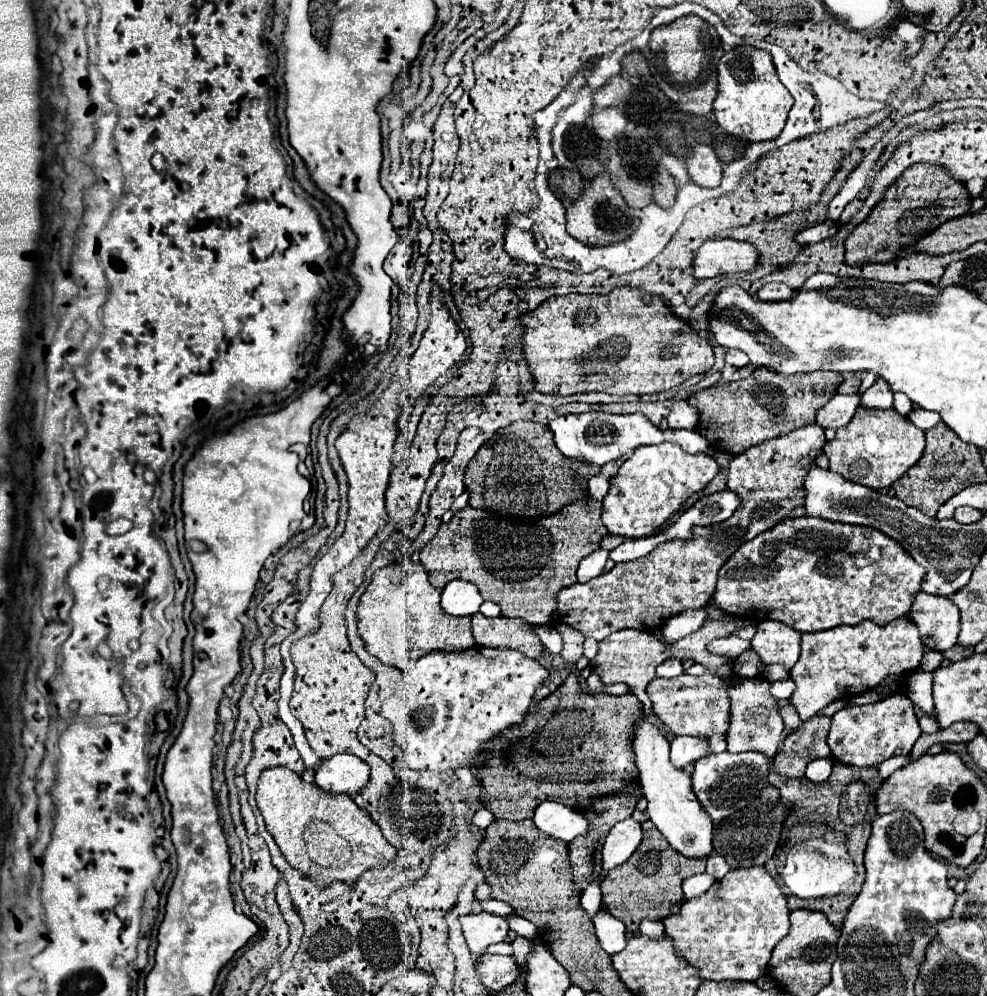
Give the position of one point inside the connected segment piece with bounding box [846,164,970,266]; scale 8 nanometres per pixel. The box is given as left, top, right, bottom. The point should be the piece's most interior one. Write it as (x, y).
(925, 197)

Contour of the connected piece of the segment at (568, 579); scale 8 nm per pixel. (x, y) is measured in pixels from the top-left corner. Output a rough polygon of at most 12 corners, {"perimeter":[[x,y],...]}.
{"perimeter":[[602,502],[510,520],[466,506],[420,550],[434,588],[474,582],[546,626],[608,534]]}

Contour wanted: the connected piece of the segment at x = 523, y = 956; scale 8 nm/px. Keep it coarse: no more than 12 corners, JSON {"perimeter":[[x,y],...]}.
{"perimeter":[[518,936],[512,942],[514,960],[522,968],[526,964],[532,942]]}

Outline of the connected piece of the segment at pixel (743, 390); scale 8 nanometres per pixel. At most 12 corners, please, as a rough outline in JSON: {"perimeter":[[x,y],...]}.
{"perimeter":[[758,368],[688,402],[736,456],[814,424],[844,376]]}

